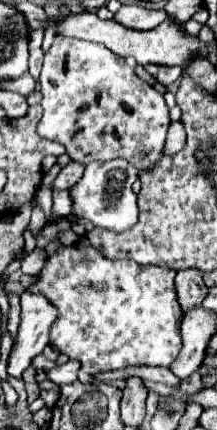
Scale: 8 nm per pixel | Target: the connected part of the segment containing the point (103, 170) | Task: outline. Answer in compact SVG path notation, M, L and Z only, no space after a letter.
M116 157L114 161L94 161L84 169L84 177L76 183L72 189L74 199L74 217L80 223L92 223L96 227L104 227L110 231L124 231L126 227L132 227L138 221L138 207L136 207L136 195L132 193L132 183L138 179L138 169L130 165L126 159Z

